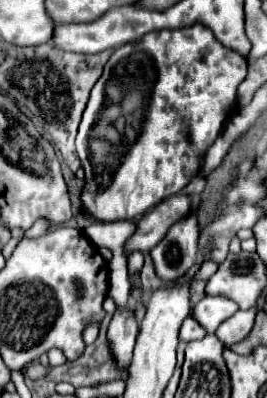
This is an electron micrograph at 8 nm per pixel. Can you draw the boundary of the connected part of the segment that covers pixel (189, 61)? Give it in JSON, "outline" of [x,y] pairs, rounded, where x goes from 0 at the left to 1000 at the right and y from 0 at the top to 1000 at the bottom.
{"outline":[[[723,60],[700,70],[670,70],[670,75],[596,75],[596,80],[558,80],[551,90],[521,95],[513,106],[483,106],[461,111],[453,121],[438,121],[408,156],[393,161],[386,191],[363,201],[363,211],[341,226],[341,246],[326,256],[326,271],[311,281],[311,302],[296,312],[296,337],[288,337],[288,387],[303,397],[303,417],[318,427],[318,472],[303,487],[303,508],[311,508],[311,533],[348,538],[363,553],[378,558],[431,558],[431,553],[483,553],[506,548],[521,538],[543,538],[558,523],[573,523],[581,513],[596,513],[603,503],[618,503],[625,492],[663,487],[693,462],[715,457],[715,447],[738,432],[745,417],[745,392],[805,357],[813,337],[835,327],[850,296],[858,296],[858,276],[880,266],[880,231],[888,216],[903,211],[903,201],[925,186],[925,156],[903,136],[843,121],[828,106],[805,101],[805,90],[790,90],[790,75],[753,65],[753,60]]]}

